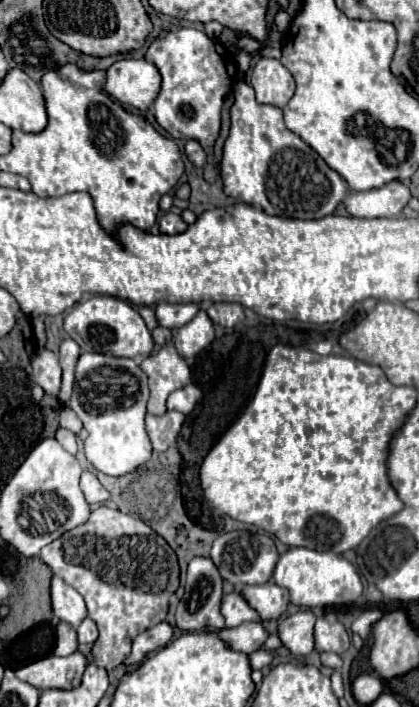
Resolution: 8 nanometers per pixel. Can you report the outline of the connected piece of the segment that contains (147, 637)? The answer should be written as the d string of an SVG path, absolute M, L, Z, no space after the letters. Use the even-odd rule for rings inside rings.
M160 622L160 624L156 624L154 628L142 632L142 634L134 640L134 644L132 644L132 652L130 652L130 656L128 656L128 662L138 664L138 662L144 660L144 656L146 656L148 652L152 652L152 650L156 650L156 648L164 648L164 646L170 642L172 632L174 632L174 630L172 630L172 626L170 626L168 622Z

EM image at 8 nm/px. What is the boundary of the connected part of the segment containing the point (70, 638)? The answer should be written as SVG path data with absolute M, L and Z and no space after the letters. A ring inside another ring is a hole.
M60 622L56 626L56 646L54 646L54 654L56 656L68 656L68 654L76 652L76 648L78 648L76 630L70 624Z

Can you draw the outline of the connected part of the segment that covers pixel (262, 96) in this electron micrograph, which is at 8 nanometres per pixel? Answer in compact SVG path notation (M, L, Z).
M260 58L252 70L252 86L260 104L284 108L294 96L292 74L272 58Z

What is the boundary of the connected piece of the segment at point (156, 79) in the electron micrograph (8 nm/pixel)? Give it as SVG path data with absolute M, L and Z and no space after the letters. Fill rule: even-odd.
M122 58L108 68L104 90L122 104L148 110L160 90L160 72L144 58Z

